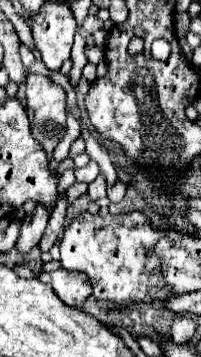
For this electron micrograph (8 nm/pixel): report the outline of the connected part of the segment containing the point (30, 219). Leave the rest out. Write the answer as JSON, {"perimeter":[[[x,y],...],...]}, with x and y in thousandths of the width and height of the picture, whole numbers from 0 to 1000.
{"perimeter":[[[179,574],[179,585],[119,608],[109,619],[109,641],[100,641],[100,669],[80,681],[80,692],[109,703],[109,709],[139,709],[169,686],[199,681],[199,664],[249,619],[249,602],[259,591],[219,574]]]}

